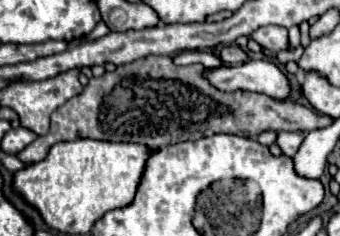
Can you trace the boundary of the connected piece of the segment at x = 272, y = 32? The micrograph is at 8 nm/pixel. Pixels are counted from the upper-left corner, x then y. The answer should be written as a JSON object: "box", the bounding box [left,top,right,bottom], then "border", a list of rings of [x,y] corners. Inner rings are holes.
{"box":[250,26,288,50],"border":[[[262,26],[250,34],[252,40],[262,44],[268,50],[286,50],[288,48],[288,30],[282,26]]]}

